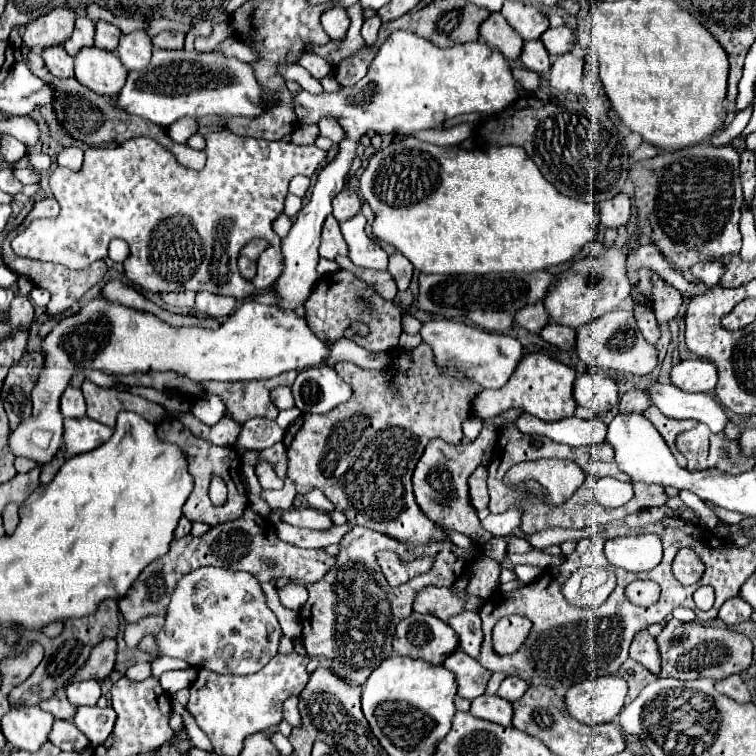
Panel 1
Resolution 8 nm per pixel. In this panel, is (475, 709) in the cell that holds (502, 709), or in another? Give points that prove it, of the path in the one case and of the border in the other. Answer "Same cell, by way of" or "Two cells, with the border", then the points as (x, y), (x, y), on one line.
Same cell, by way of (498, 702)

